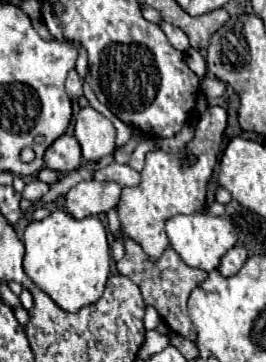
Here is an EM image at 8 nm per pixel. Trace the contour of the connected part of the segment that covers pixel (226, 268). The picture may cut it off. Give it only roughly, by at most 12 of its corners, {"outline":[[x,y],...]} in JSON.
{"outline":[[234,246],[220,264],[222,276],[238,274],[248,252]]}

